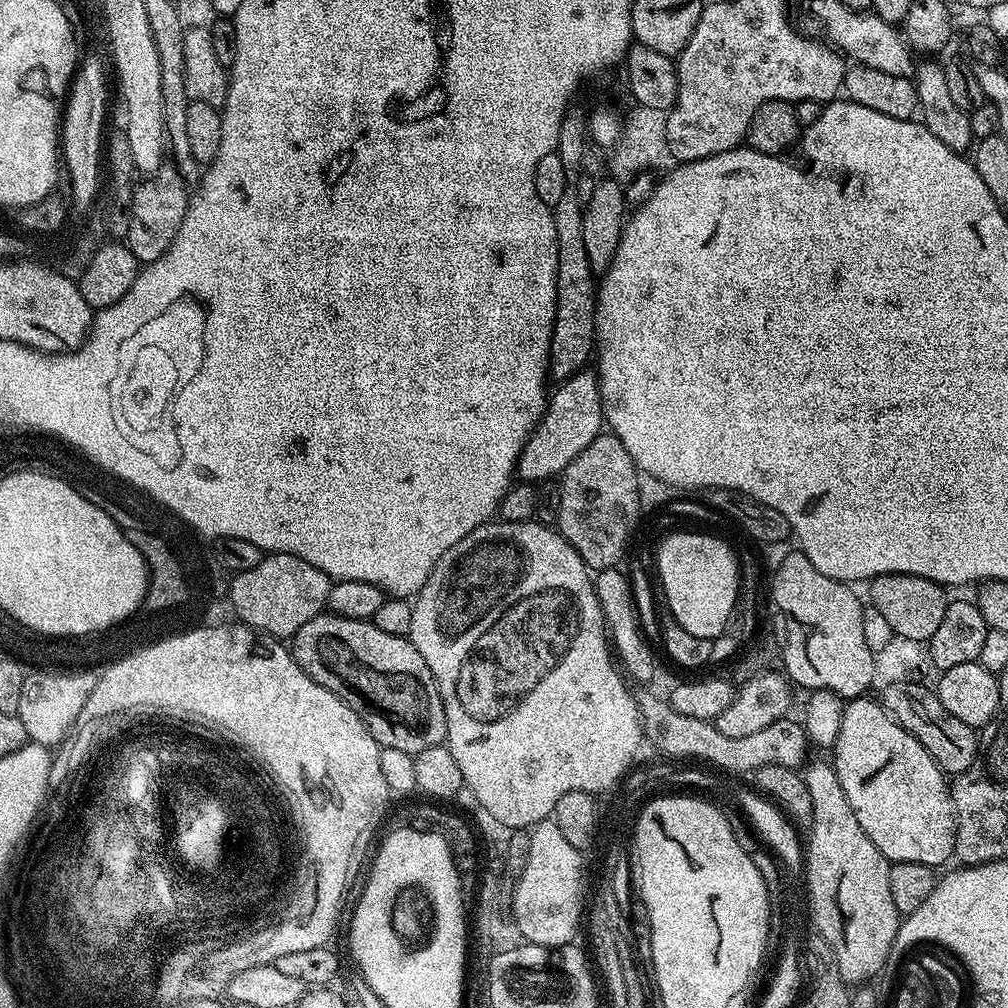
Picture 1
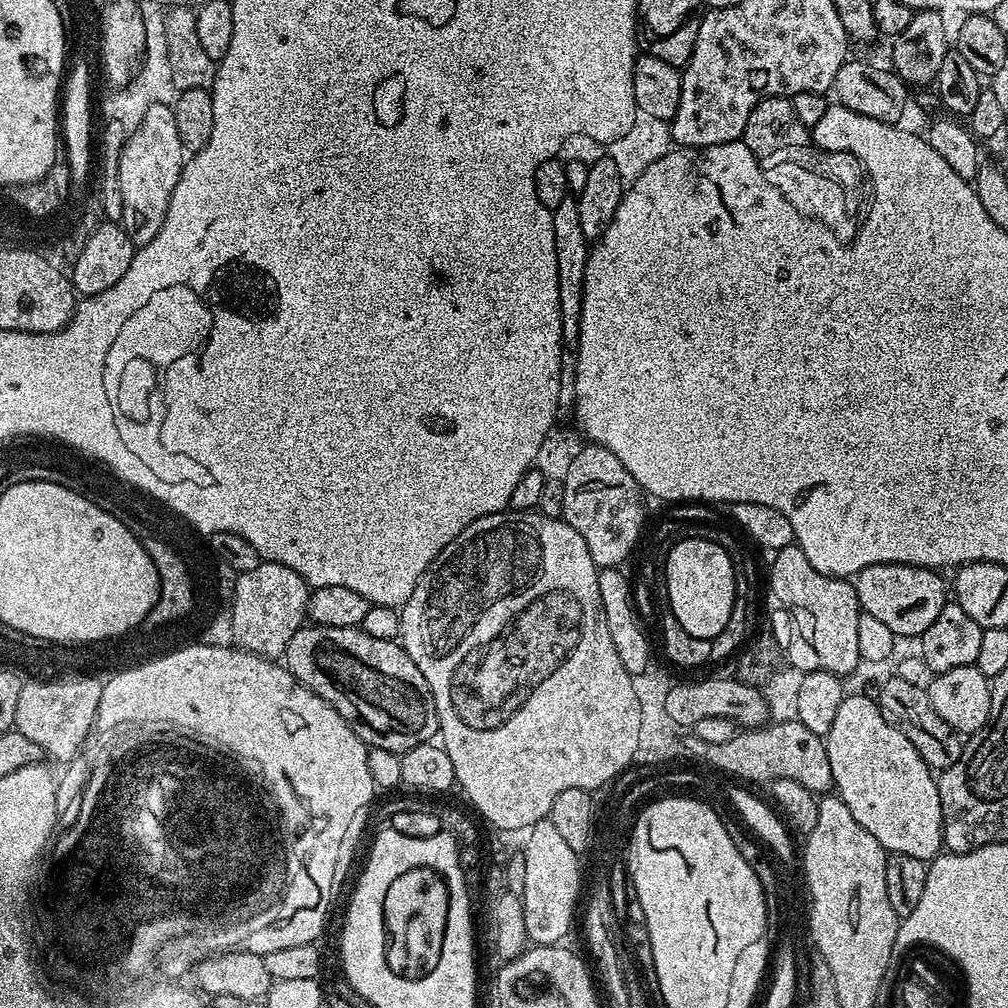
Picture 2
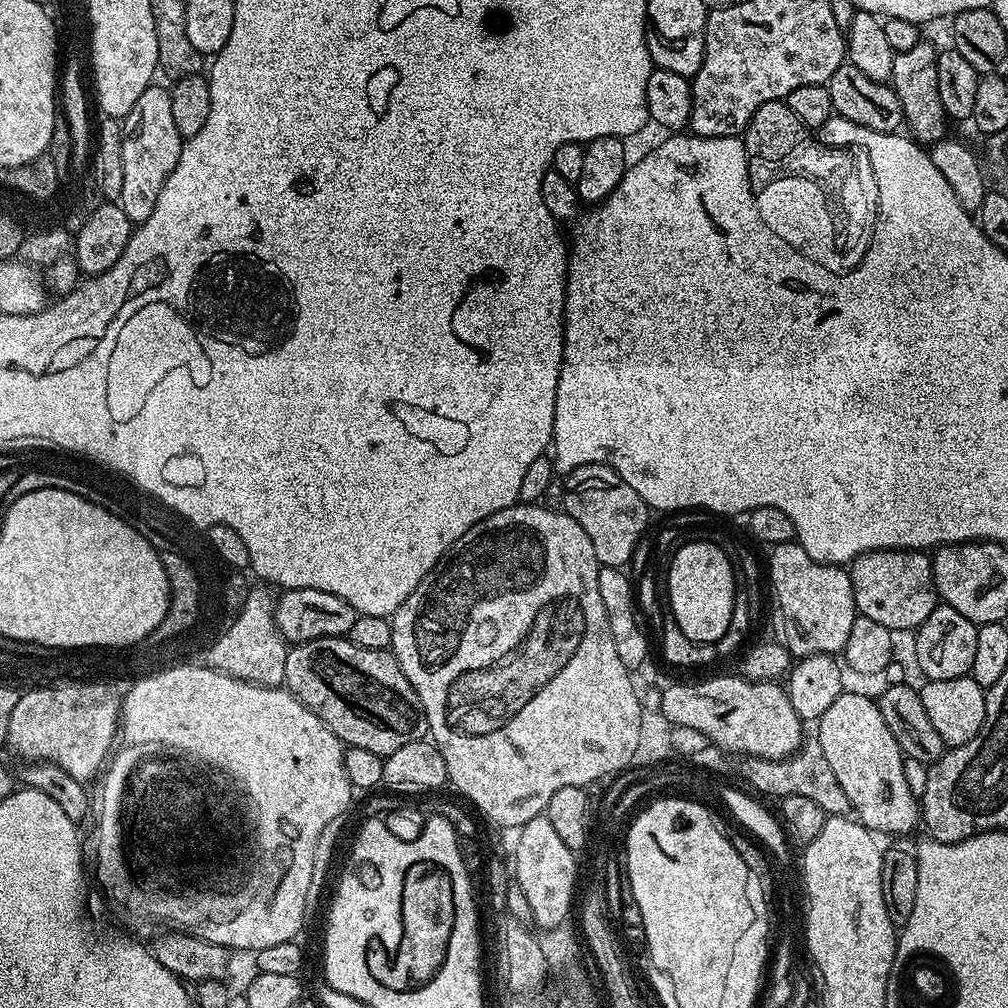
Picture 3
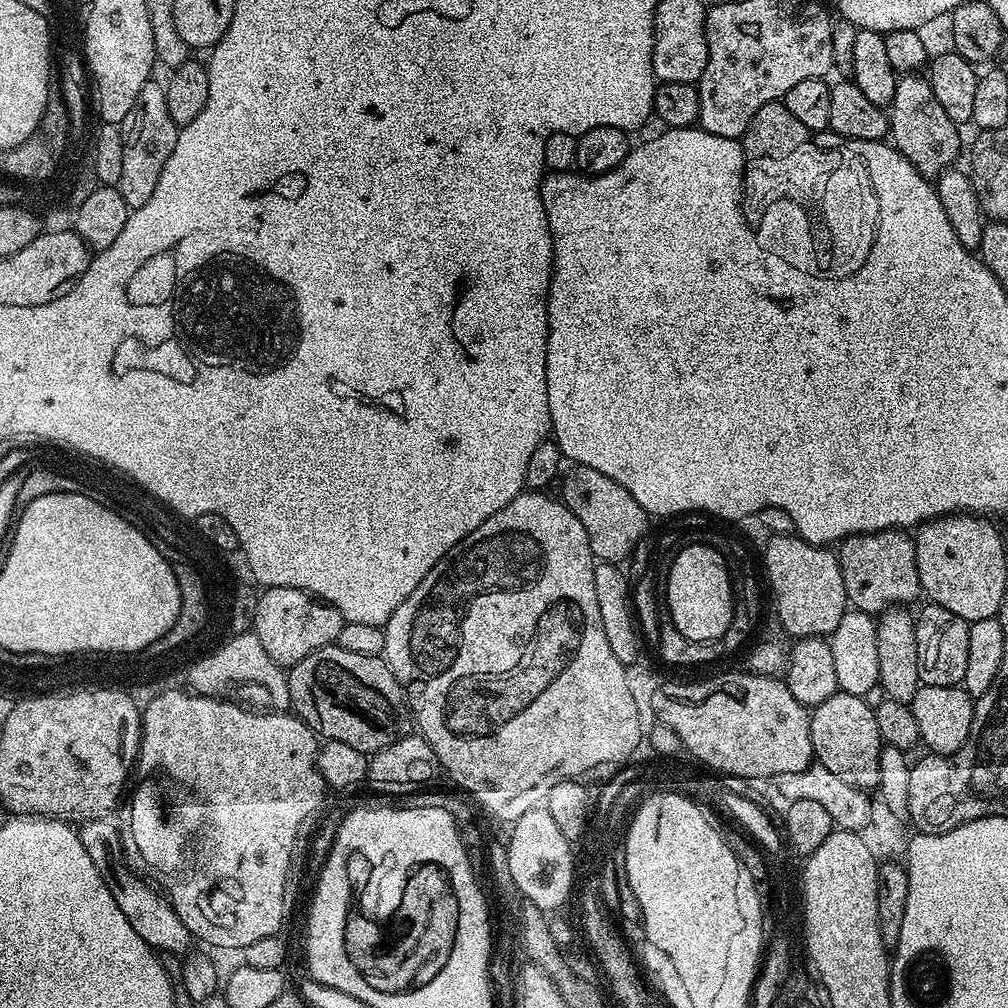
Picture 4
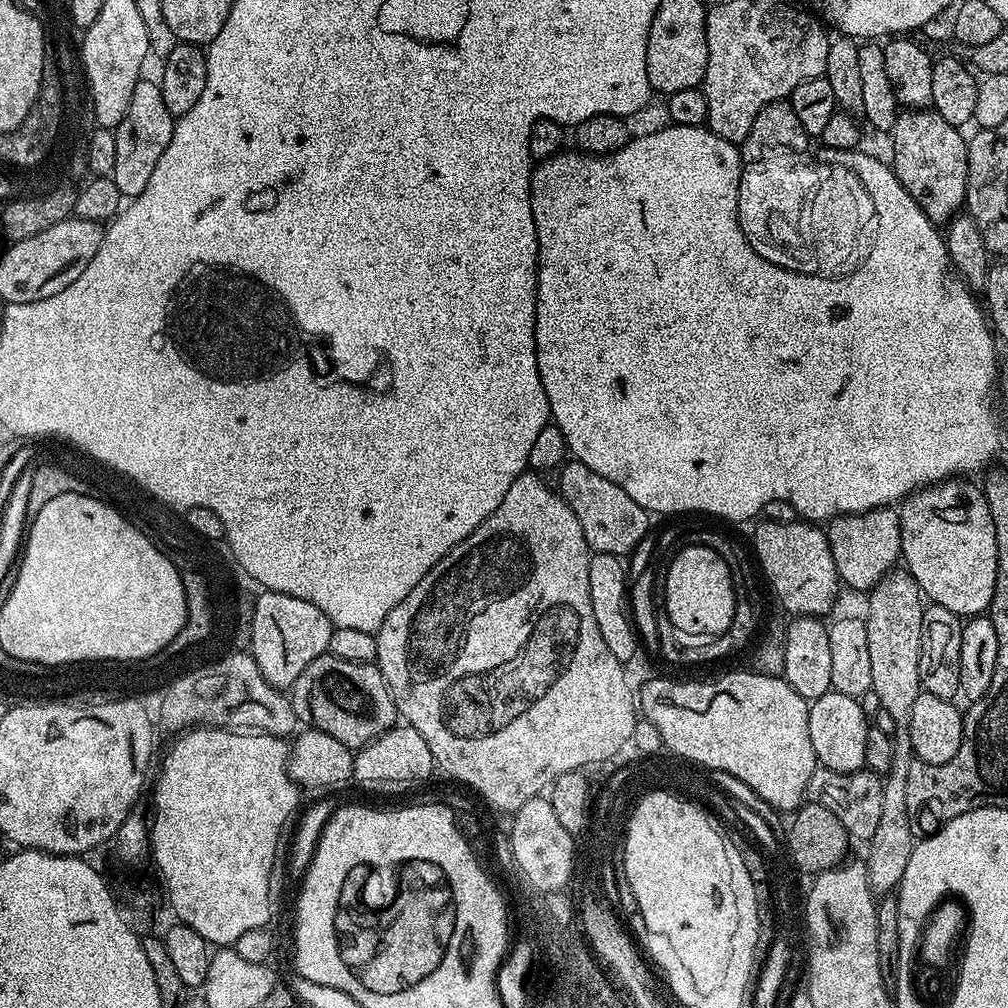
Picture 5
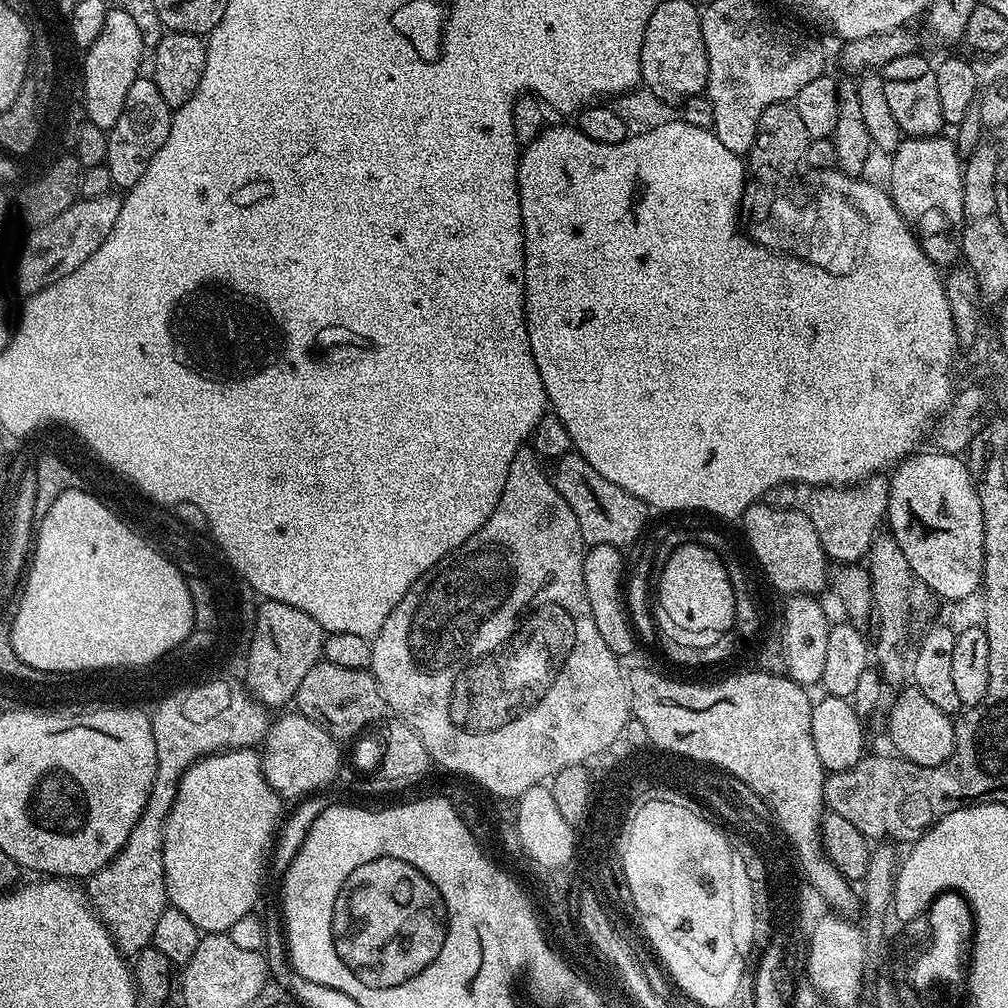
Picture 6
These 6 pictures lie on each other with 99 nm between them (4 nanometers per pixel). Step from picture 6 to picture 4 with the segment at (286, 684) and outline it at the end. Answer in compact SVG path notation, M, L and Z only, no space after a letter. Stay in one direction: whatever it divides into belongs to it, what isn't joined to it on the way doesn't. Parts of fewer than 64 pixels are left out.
M264 588L256 598L256 612L252 624L256 637L266 646L266 654L281 666L302 662L306 654L334 644L345 624L342 614L332 604L315 599L297 588Z

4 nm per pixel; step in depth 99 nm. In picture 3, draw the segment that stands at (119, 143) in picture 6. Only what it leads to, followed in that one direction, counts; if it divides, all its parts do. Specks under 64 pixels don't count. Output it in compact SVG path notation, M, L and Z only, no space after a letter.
M154 82L149 88L142 90L138 102L134 102L130 114L123 117L122 120L124 134L122 142L122 194L118 203L120 209L126 214L126 218L130 218L133 226L146 222L146 218L150 218L150 214L154 214L158 194L162 194L162 186L166 182L166 178L170 178L170 174L180 157L182 137L178 134L178 126L174 126L174 114L172 114L170 107L171 101L171 91L167 87L159 88L159 83Z

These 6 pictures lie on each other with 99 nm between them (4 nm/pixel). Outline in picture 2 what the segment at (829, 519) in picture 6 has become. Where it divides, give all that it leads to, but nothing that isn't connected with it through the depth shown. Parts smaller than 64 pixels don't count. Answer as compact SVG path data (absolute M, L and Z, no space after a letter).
M875 564L866 566L854 577L858 602L863 615L873 616L883 622L898 636L921 636L930 630L934 618L942 614L942 606L949 603L950 592L944 589L939 571L919 568L909 564Z

